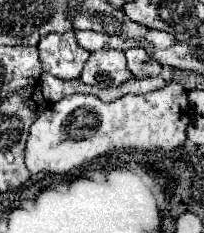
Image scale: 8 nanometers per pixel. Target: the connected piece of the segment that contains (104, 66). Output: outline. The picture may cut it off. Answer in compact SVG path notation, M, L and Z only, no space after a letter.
M98 50L98 52L92 52L90 58L86 60L80 80L96 88L110 88L110 86L120 86L130 76L132 74L126 66L124 52Z

